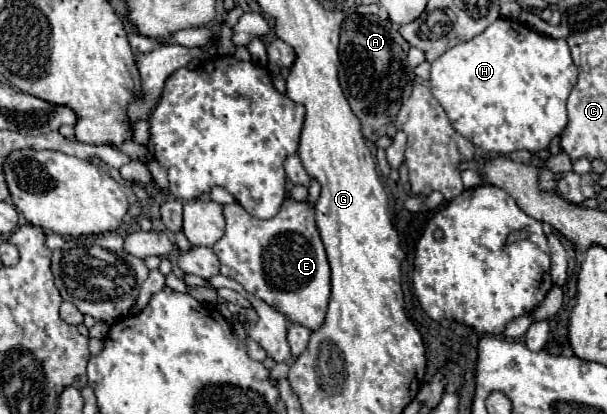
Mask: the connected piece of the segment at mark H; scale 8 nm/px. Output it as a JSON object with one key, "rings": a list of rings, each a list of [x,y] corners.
{"rings":[[[499,17],[471,41],[447,49],[431,63],[429,83],[435,99],[445,109],[453,129],[489,153],[511,155],[513,151],[541,151],[567,125],[567,97],[575,87],[579,71],[571,59],[565,39],[553,39],[531,27]]]}

